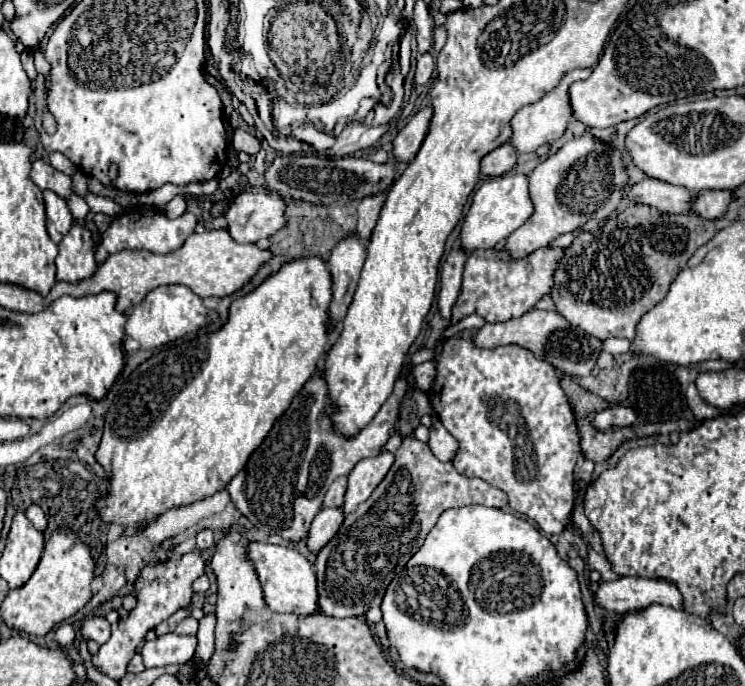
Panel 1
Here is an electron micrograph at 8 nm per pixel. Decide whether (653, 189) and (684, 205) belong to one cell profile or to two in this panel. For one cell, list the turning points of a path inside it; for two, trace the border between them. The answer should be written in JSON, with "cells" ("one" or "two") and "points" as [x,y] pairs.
{"cells":"one","points":[[674,198]]}

